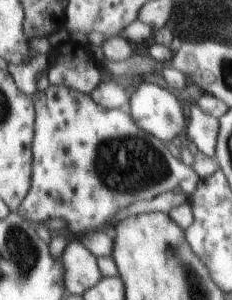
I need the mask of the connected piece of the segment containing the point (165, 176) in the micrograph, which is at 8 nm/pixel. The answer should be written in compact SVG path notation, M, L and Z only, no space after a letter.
M53 85L33 93L32 107L35 107L35 127L30 145L30 187L16 209L16 213L29 222L37 224L47 219L64 219L70 233L78 238L86 231L104 229L108 223L112 225L117 210L134 201L148 201L174 187L182 189L187 197L199 183L191 166L178 163L156 136L148 135L143 128L138 129L138 125L134 129L133 119L124 113L124 108L106 109L96 105L89 94Z

